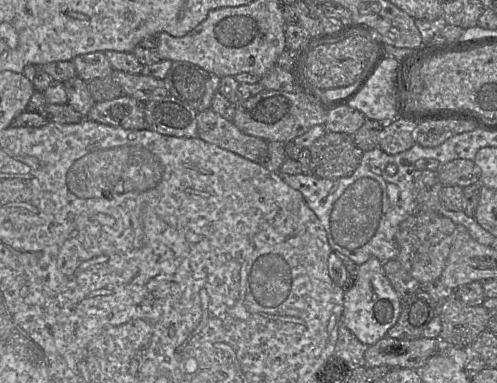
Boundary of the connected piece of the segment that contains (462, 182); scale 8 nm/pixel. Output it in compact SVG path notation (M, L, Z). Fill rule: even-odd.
M455 159L441 164L436 173L438 181L443 186L464 188L474 183L480 183L480 169L470 159Z

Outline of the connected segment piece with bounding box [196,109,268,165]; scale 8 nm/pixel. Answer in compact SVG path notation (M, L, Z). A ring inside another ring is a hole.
M212 109L197 113L198 137L263 165L268 157L267 141L242 132L232 121Z

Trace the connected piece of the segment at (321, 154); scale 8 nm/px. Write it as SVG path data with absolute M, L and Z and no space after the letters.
M327 132L309 148L311 174L323 179L336 180L354 173L363 151L356 146L352 135Z

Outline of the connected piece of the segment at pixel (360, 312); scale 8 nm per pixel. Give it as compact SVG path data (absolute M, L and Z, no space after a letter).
M369 258L358 266L352 285L345 287L341 323L363 344L373 345L386 336L400 313L401 300L383 272L383 262Z

